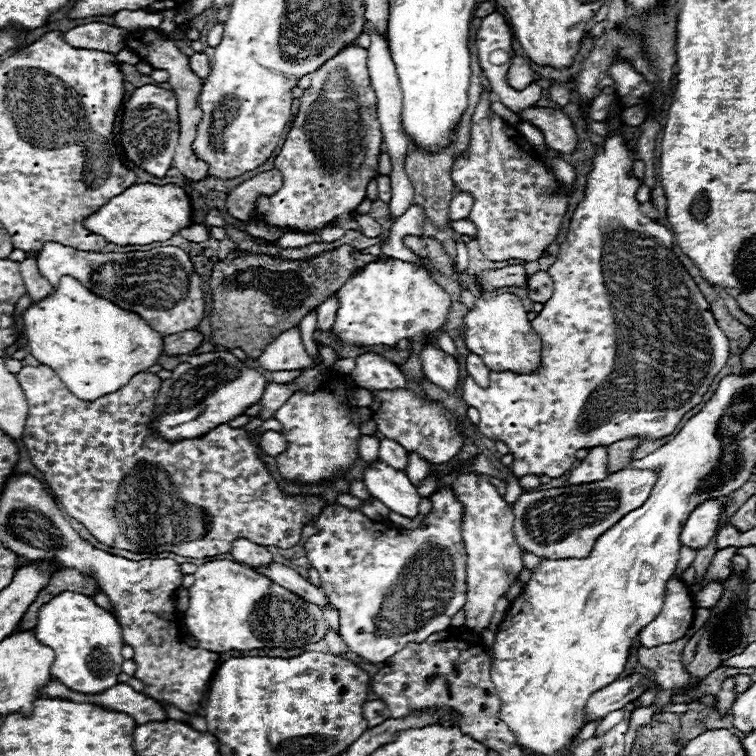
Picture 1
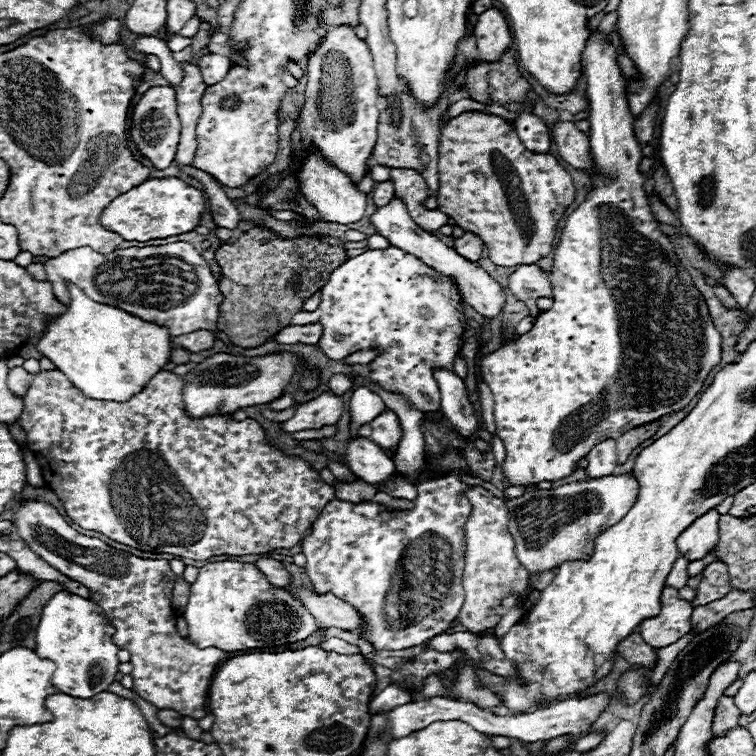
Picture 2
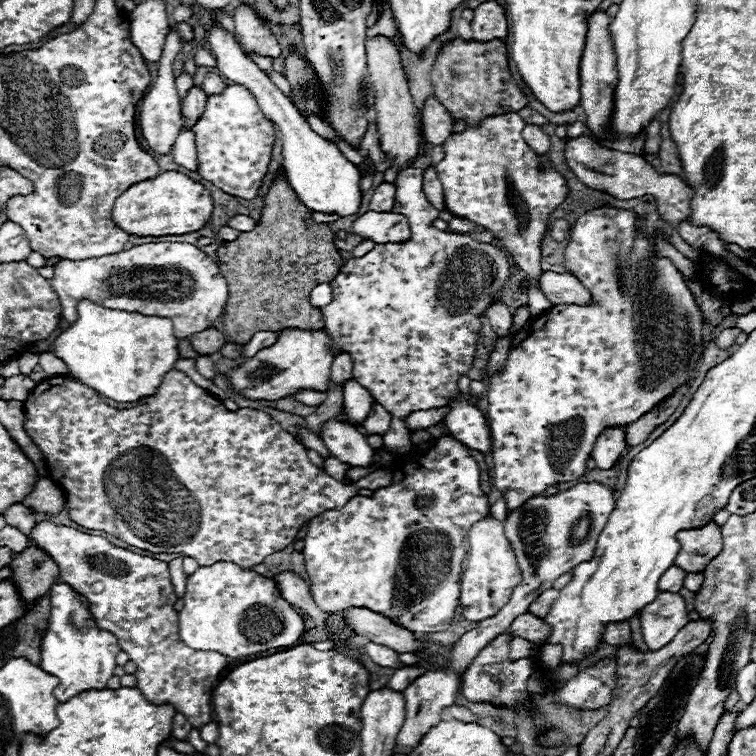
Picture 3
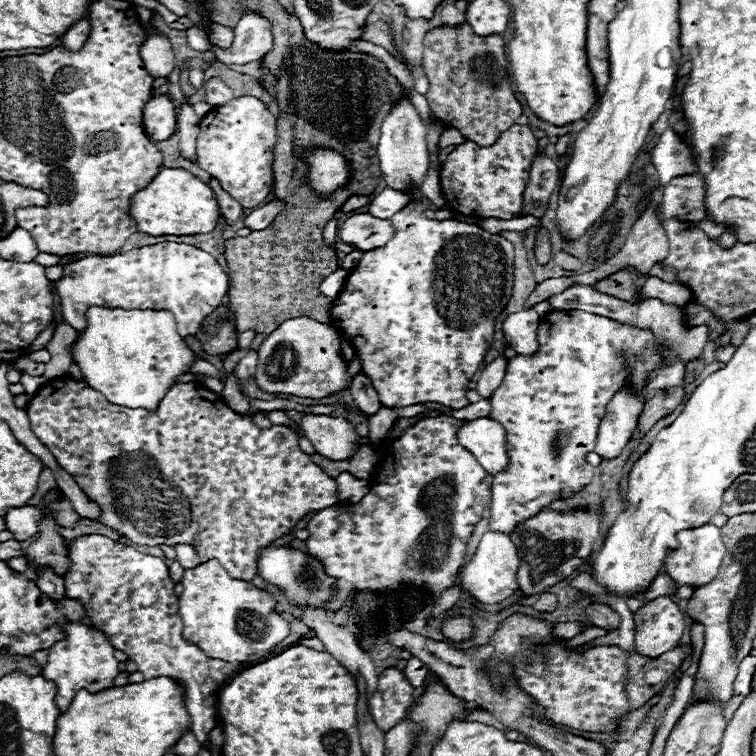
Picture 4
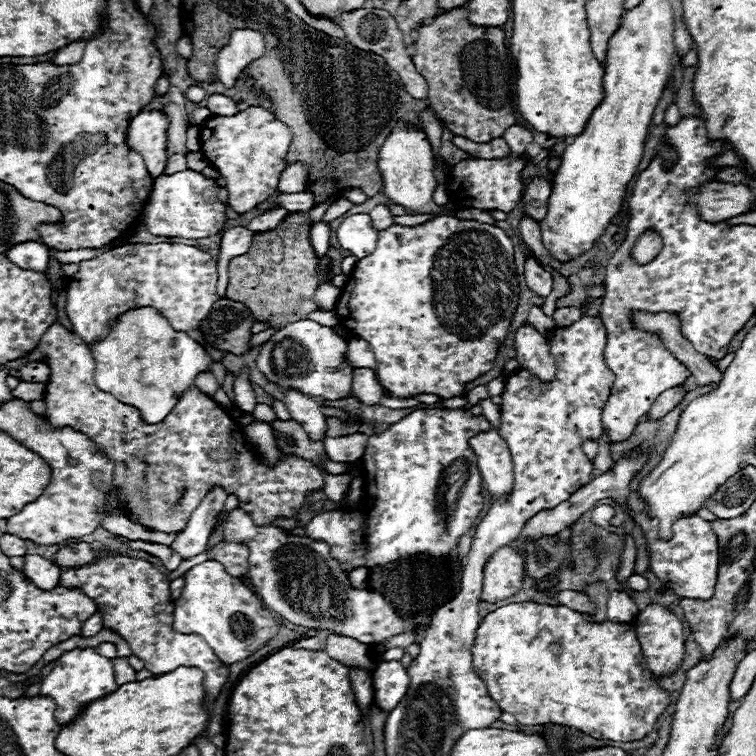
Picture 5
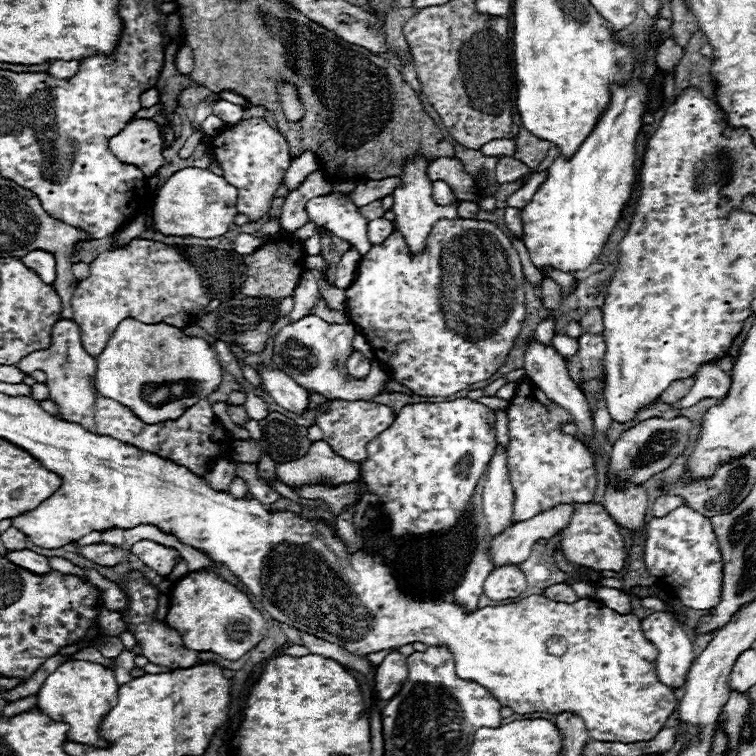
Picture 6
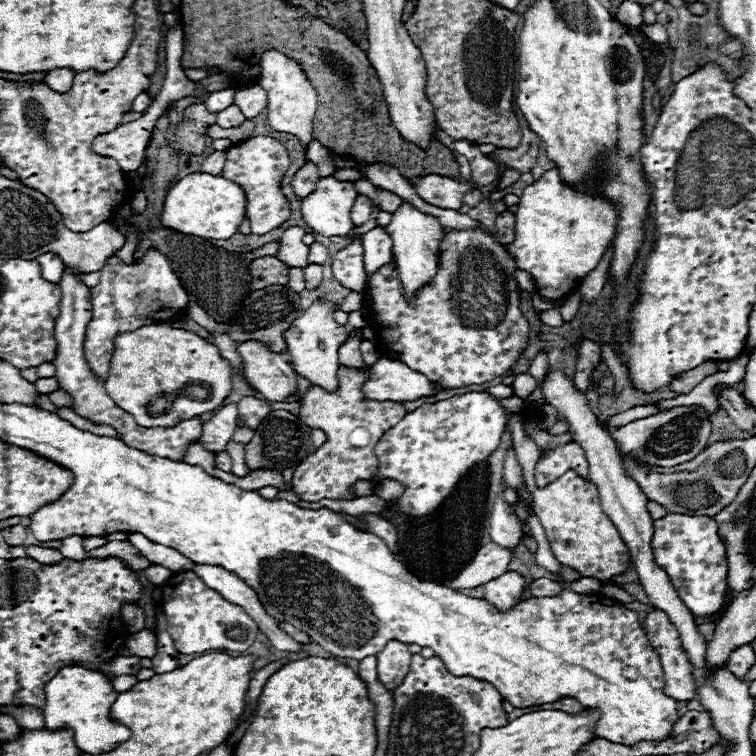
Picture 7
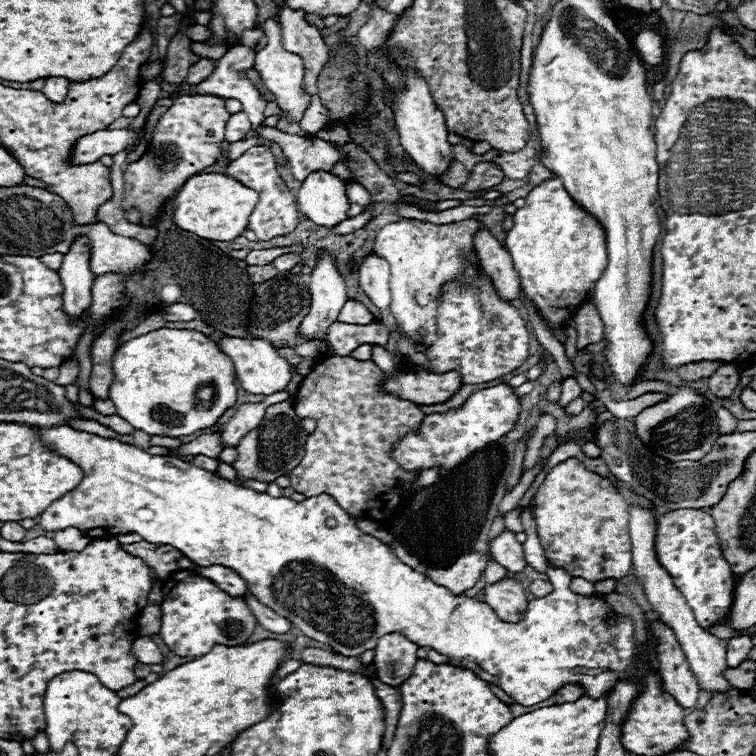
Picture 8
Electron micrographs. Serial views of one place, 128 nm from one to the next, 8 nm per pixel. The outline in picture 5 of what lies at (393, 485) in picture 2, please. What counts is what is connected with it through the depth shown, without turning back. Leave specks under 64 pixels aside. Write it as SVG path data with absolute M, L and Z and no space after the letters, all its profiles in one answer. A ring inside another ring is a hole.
M52 324L44 332L44 338L38 348L24 358L44 360L52 370L50 380L46 382L46 412L42 414L42 418L54 428L68 426L86 434L96 444L96 448L104 452L110 462L116 464L112 474L112 488L120 488L122 502L126 502L128 508L126 516L148 530L164 534L182 532L190 520L190 514L198 508L208 490L214 486L220 486L222 490L226 490L226 494L234 494L240 500L240 508L250 514L254 524L258 526L268 526L276 518L292 518L308 502L308 498L320 492L324 486L324 476L320 468L300 456L282 452L282 460L278 464L266 464L244 438L240 424L216 400L206 396L196 386L192 386L180 396L174 410L162 422L148 424L134 406L126 406L96 388L92 380L94 360L88 344L76 332L68 332L60 324ZM218 542L210 550L204 550L190 560L183 560L175 571L169 573L168 581L172 582L192 566L206 560L218 560L228 570L228 574L232 574L234 578L244 578L248 570L248 546L242 542Z

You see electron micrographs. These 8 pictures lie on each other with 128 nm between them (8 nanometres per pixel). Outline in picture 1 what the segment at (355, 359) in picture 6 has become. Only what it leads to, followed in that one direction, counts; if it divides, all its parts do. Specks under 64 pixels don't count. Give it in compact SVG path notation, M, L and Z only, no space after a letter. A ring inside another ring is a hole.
M382 438L380 440L380 452L378 452L378 456L380 456L382 462L386 462L388 466L392 466L394 470L406 472L408 454L406 454L406 450L398 442L392 442L388 438Z

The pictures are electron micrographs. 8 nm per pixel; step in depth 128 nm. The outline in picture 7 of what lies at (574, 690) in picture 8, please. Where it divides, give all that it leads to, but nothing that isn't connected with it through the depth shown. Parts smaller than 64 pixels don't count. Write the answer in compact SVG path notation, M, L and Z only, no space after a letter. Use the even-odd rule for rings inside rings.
M564 698L564 700L554 702L554 704L544 704L540 708L544 708L544 710L562 710L562 712L568 712L568 714L578 714L582 710L582 706L572 698Z

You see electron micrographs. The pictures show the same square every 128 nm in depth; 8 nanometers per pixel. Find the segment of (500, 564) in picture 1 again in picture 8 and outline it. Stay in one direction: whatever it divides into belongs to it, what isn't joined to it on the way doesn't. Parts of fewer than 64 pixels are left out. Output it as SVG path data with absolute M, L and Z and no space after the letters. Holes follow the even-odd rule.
M504 578L484 588L484 602L504 622L518 622L528 606L524 586L516 578Z

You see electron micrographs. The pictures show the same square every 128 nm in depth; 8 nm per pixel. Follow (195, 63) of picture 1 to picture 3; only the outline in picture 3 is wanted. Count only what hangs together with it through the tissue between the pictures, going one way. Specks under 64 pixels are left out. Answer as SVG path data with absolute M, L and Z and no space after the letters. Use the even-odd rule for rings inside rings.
M208 72L204 82L202 82L202 90L206 94L220 94L220 90L224 90L224 78L220 74L214 74L214 72Z

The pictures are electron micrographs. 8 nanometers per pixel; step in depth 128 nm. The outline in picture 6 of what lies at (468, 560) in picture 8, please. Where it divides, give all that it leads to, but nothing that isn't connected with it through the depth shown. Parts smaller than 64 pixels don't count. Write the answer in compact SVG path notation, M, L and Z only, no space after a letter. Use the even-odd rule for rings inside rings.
M558 504L546 512L540 512L524 522L510 526L502 536L496 536L490 546L494 568L508 562L524 562L538 540L552 538L570 524L572 512L574 508L570 504Z

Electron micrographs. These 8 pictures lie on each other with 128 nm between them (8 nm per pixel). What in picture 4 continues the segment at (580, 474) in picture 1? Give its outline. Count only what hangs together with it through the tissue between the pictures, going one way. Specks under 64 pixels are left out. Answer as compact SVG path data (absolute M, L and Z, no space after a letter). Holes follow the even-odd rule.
M620 392L608 404L608 414L598 430L598 440L594 452L602 460L616 458L624 446L632 440L640 410L644 408L644 400L632 396L630 392Z

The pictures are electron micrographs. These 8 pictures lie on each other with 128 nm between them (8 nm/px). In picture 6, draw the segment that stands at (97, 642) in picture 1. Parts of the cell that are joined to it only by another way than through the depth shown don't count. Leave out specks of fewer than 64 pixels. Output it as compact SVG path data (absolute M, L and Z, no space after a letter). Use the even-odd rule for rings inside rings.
M32 550L8 552L6 558L8 558L12 564L22 566L22 568L26 568L26 570L32 572L32 574L48 574L48 572L52 572L52 566L50 566L48 558L46 558L46 556L40 556L40 554L36 554L36 552L32 552ZM68 660L60 664L42 684L38 692L38 708L42 708L52 720L70 726L68 740L90 746L106 746L98 736L98 726L104 714L116 704L116 694L118 682L110 668L86 660Z

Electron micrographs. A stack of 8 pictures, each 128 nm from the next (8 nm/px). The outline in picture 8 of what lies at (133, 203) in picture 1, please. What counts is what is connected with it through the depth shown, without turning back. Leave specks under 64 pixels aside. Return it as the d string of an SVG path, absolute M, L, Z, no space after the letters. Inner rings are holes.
M210 172L210 174L196 174L192 178L186 180L186 184L178 190L176 198L174 198L174 214L172 214L172 222L176 226L180 226L182 230L188 230L200 238L208 238L208 240L220 240L220 242L230 242L234 240L236 236L240 236L246 228L248 228L248 218L254 210L258 202L258 194L252 190L252 188L246 188L244 184L240 184L238 180L234 178L228 178L224 174L216 174L216 172Z

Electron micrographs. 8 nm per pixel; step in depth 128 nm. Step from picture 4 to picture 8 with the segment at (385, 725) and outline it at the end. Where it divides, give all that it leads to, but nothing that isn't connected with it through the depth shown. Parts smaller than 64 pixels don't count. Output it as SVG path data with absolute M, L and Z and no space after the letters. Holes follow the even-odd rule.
M386 634L376 644L376 676L390 686L400 686L414 670L418 660L418 644L406 640L402 634Z

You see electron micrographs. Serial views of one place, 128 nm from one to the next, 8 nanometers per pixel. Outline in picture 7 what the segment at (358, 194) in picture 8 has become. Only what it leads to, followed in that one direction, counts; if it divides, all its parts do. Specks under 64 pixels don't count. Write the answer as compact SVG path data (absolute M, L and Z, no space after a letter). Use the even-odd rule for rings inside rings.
M358 196L354 202L354 208L352 208L354 226L362 226L364 222L368 222L370 212L372 212L372 202L366 196Z

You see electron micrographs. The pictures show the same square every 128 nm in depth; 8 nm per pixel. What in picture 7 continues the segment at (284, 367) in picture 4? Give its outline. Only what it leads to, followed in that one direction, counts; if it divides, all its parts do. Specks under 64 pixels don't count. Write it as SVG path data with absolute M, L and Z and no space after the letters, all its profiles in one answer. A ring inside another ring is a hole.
M314 302L284 332L284 342L286 342L284 354L288 354L288 362L292 364L296 374L300 374L308 382L312 382L312 384L316 384L328 392L338 390L338 376L336 376L338 366L340 366L338 350L348 340L348 328L336 324L332 318L334 310L336 308L332 308L330 302ZM381 357L372 367L369 380L362 386L362 392L370 400L418 400L440 392L442 388L430 384L420 372L410 370L404 362L394 358Z

